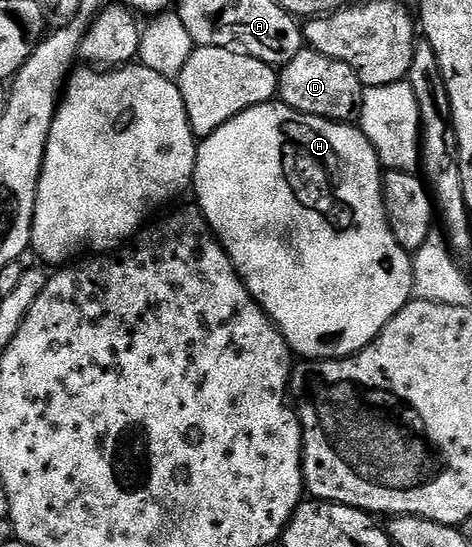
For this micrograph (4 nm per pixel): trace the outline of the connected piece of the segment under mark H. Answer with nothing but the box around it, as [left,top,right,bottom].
[193,99,415,361]

